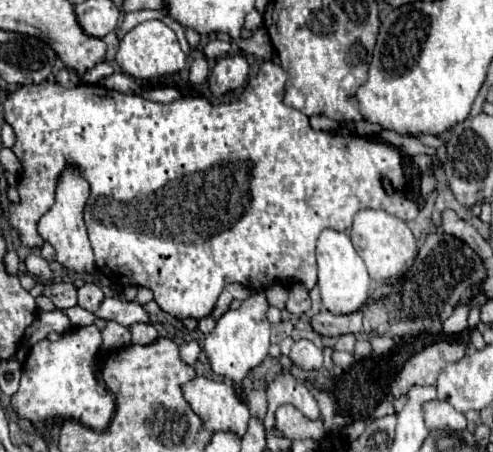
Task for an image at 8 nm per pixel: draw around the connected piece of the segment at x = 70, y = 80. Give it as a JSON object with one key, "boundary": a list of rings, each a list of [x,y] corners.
{"boundary":[[[58,71],[58,75],[56,75],[56,83],[60,83],[62,87],[74,87],[76,83],[80,83],[80,77],[76,75],[76,73],[72,73],[72,71]]]}

